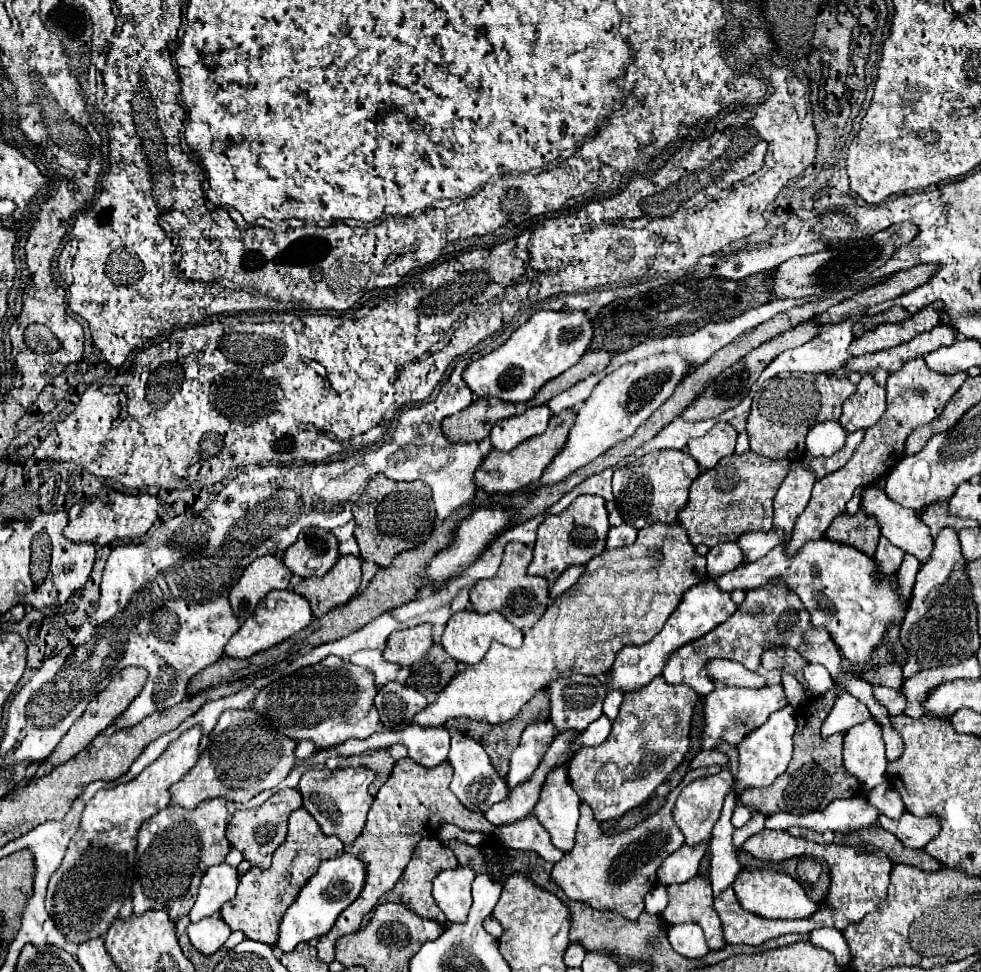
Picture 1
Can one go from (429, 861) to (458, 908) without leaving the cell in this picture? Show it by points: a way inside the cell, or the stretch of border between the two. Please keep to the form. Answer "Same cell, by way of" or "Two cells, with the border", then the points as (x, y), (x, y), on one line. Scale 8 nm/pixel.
Two cells, with the border (435, 884), (434, 878), (436, 878), (436, 876), (438, 876), (438, 874), (442, 870), (456, 868), (456, 866), (459, 865)

